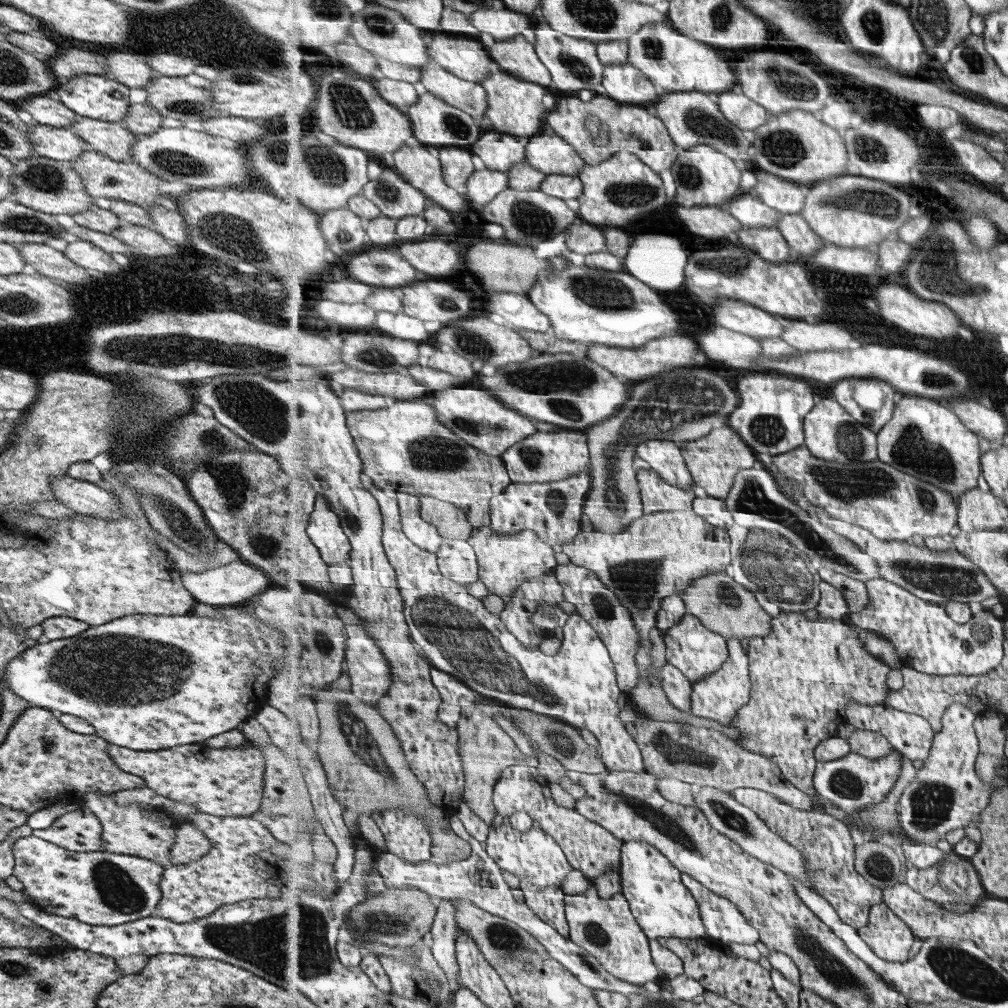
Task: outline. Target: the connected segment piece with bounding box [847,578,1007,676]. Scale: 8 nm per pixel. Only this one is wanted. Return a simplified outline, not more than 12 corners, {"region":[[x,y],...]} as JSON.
{"region":[[895,582],[847,617],[903,666],[979,676],[1004,659],[1005,618],[959,624]]}

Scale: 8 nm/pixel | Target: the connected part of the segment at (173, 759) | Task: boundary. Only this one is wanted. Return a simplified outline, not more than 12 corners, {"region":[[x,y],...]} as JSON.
{"region":[[108,744],[123,772],[199,813],[249,817],[264,760],[253,744],[158,751]]}

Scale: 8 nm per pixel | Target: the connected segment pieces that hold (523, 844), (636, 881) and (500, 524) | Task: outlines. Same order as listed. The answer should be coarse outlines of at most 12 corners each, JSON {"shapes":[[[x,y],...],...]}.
{"shapes":[[[505,821],[485,848],[503,870],[543,888],[574,868],[538,825]],[[624,844],[622,893],[650,939],[708,936],[681,869]],[[565,480],[511,483],[492,498],[493,531],[531,529],[550,545],[581,532],[592,490]]]}

